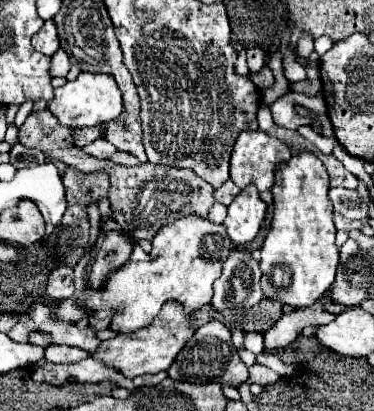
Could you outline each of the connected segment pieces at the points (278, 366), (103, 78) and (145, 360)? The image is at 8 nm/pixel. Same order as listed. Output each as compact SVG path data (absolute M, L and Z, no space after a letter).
M260 353L257 355L257 361L282 377L288 377L288 375L296 373L294 365L285 365L276 355Z
M80 73L76 81L54 89L54 99L48 101L48 109L56 115L60 125L66 127L94 127L102 121L116 119L122 111L122 93L108 73Z
M168 301L168 305L162 307L158 317L146 329L138 329L134 333L118 333L116 337L102 341L98 351L94 353L94 357L98 357L106 365L120 369L128 379L132 379L136 375L158 373L158 371L168 369L168 365L172 365L176 353L186 345L186 341L192 335L194 335L192 315L186 313L186 309L182 309L182 305L178 305L176 301Z

